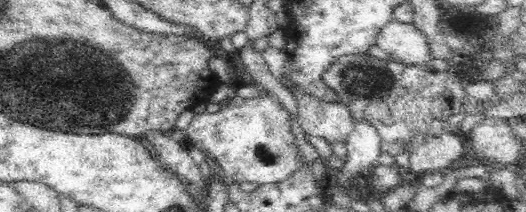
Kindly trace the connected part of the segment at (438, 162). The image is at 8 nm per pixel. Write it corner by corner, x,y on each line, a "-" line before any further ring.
447,132
439,136
427,137
417,150
412,152
407,171
429,173
448,170
453,162
463,158
467,152
461,133

